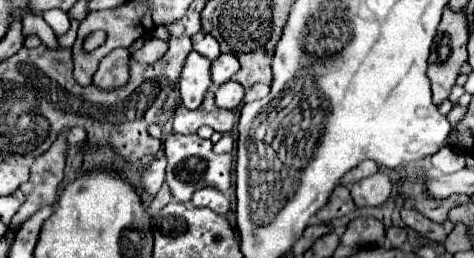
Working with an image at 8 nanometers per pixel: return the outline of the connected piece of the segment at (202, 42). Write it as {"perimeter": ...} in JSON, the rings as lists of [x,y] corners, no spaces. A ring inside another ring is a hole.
{"perimeter":[[[199,31],[199,33],[195,33],[193,37],[193,49],[197,51],[197,53],[201,53],[201,55],[205,55],[207,59],[215,59],[215,57],[219,57],[219,43],[209,35],[209,33],[205,33],[205,31]]]}

